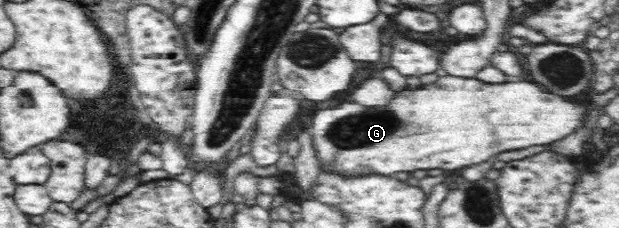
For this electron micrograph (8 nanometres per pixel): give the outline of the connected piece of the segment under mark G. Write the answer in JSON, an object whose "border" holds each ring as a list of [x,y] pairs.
{"border":[[[440,76],[437,81],[415,89],[396,92],[394,99],[380,107],[366,107],[360,102],[348,101],[338,107],[320,109],[312,119],[312,138],[316,158],[324,171],[342,176],[395,173],[418,170],[443,169],[446,173],[462,171],[488,161],[492,155],[512,149],[526,149],[532,145],[548,145],[574,133],[588,113],[588,105],[568,101],[560,95],[540,91],[536,83],[508,81],[508,83],[484,83],[476,77]]]}

